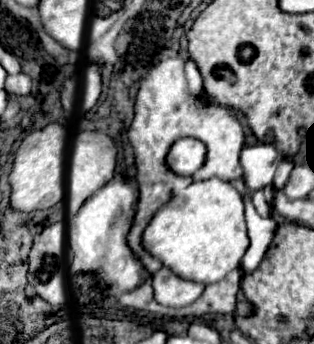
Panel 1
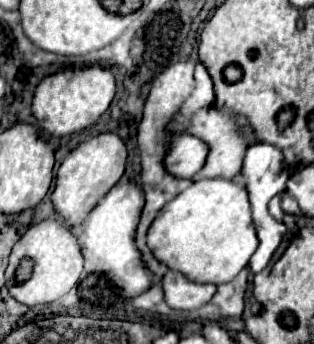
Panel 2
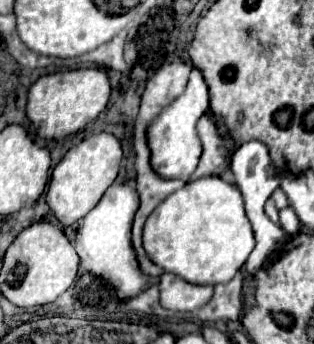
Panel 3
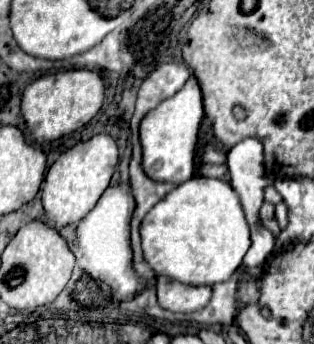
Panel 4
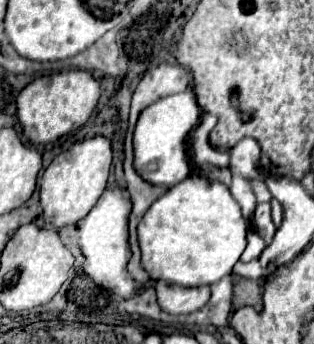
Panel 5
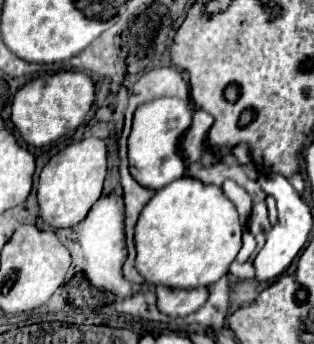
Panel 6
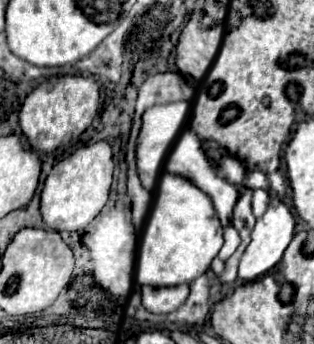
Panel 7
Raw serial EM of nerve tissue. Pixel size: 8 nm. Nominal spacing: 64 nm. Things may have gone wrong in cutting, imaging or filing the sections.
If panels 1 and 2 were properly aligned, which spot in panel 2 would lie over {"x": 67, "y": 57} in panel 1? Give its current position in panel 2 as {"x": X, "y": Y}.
{"x": 48, "y": 56}

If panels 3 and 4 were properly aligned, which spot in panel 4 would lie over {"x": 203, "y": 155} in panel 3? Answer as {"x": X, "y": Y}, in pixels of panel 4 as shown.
{"x": 203, "y": 155}

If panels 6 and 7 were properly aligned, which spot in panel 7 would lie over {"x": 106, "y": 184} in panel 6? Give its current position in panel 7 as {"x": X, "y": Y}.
{"x": 119, "y": 187}

